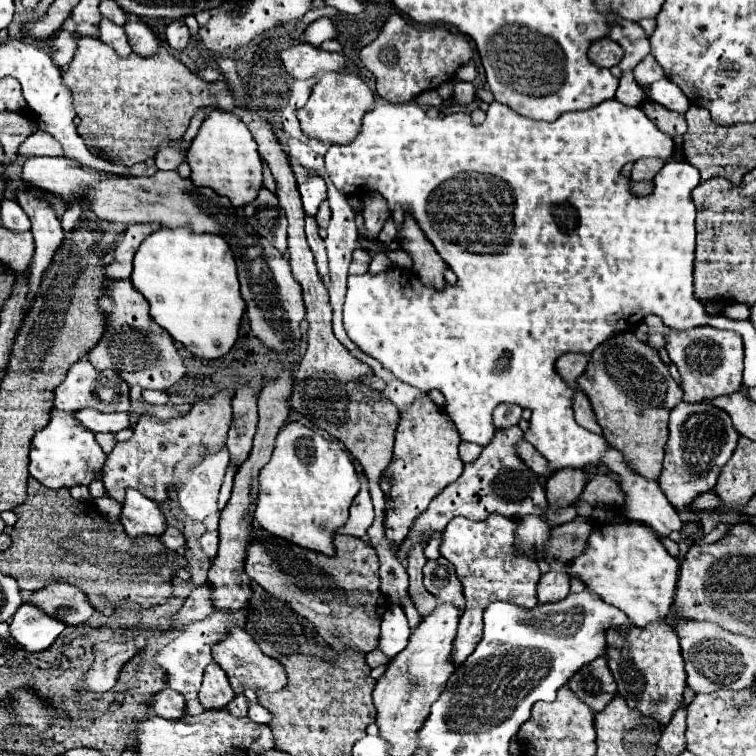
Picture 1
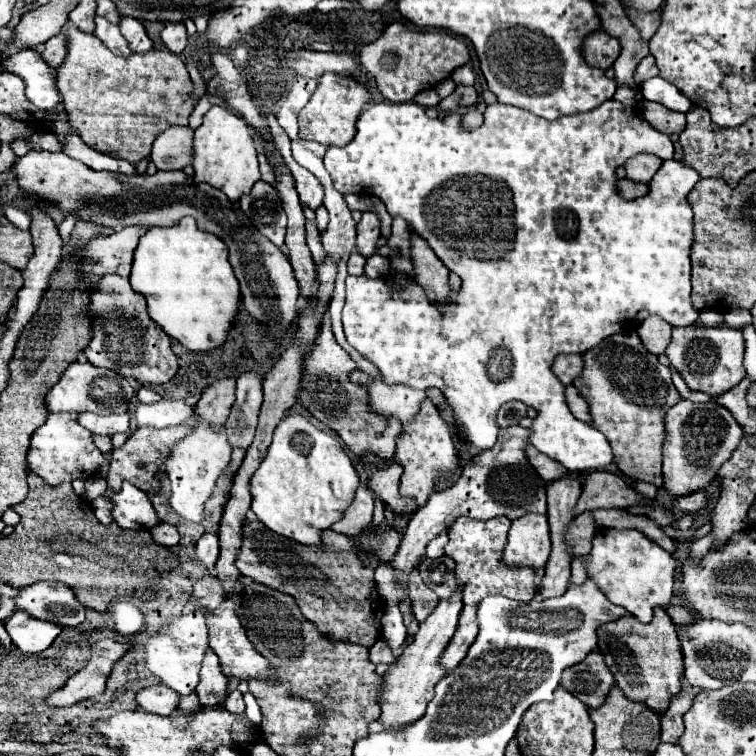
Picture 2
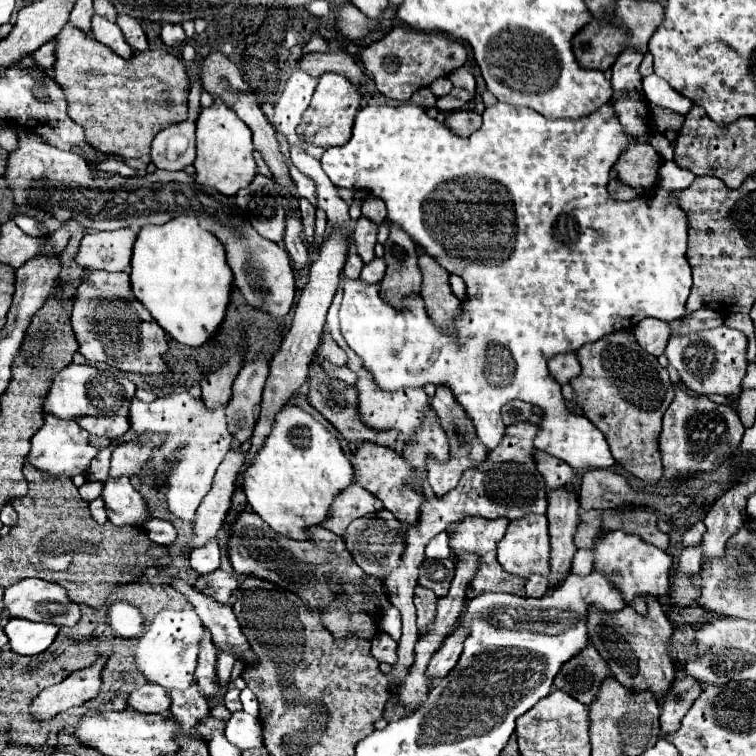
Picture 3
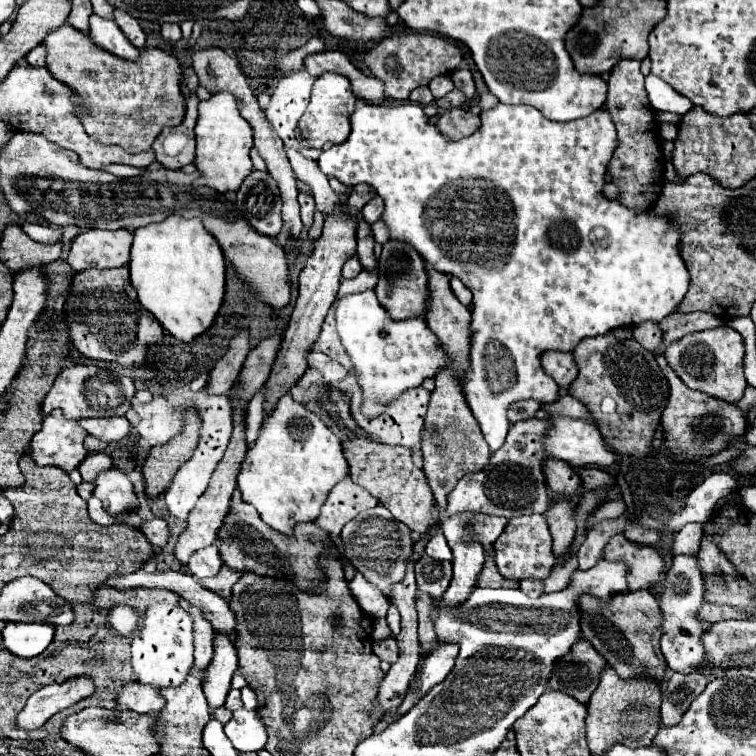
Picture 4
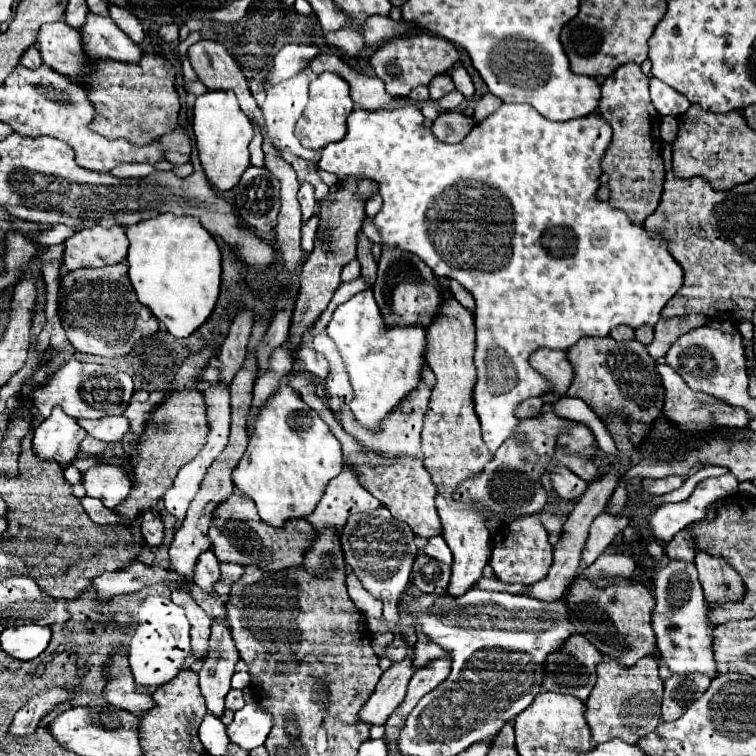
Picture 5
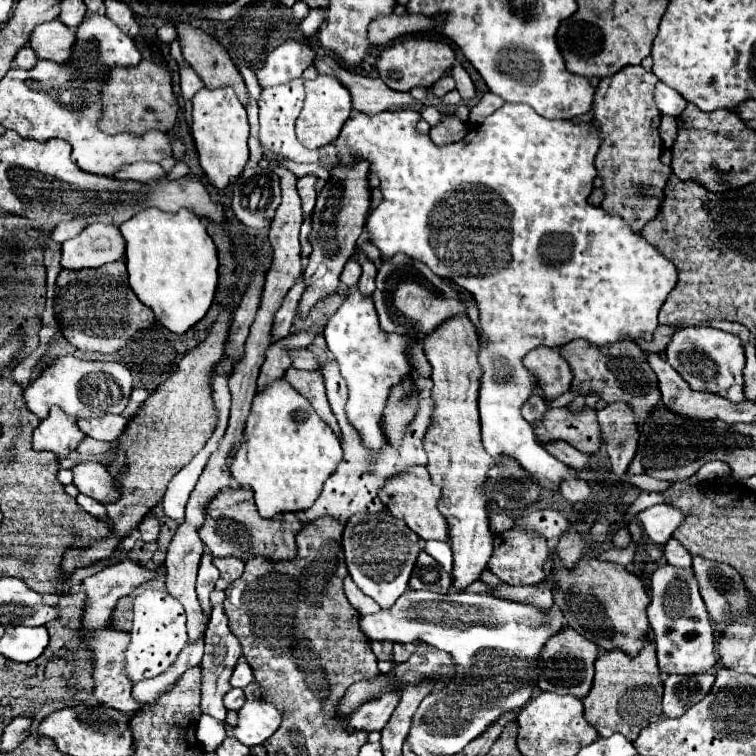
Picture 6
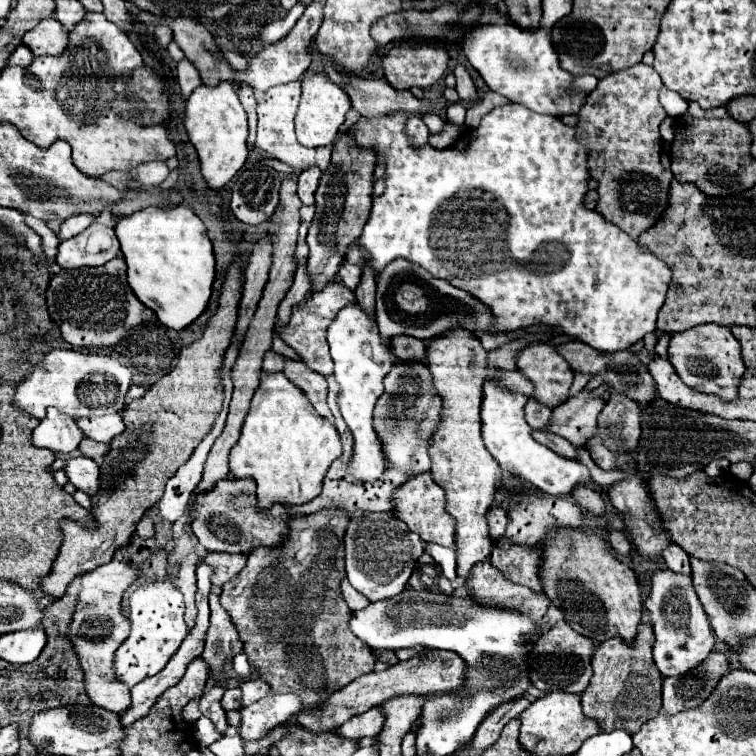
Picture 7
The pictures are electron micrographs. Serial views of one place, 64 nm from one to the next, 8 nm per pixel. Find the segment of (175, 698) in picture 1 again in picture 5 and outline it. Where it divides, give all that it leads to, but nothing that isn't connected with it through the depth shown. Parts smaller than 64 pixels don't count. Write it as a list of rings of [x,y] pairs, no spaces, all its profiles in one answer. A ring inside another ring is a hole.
[[[118,652],[110,658],[108,672],[110,672],[110,676],[108,676],[108,684],[104,688],[104,698],[112,706],[134,712],[134,714],[144,714],[150,708],[154,708],[152,694],[136,690],[136,682],[130,674],[128,658],[124,652]]]

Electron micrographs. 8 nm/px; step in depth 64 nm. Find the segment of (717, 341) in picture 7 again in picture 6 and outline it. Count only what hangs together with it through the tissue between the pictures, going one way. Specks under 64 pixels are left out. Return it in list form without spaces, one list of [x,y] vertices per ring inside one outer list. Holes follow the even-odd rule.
[[[688,326],[674,334],[666,348],[666,362],[688,382],[692,390],[718,394],[734,404],[744,402],[744,348],[736,334],[710,326]]]

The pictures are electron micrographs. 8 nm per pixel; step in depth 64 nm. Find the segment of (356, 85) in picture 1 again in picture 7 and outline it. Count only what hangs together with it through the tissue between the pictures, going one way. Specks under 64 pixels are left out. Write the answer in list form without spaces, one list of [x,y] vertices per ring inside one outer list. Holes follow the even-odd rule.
[[[316,74],[310,78],[302,78],[302,100],[296,114],[296,136],[298,142],[306,148],[318,148],[332,144],[338,134],[340,126],[346,120],[346,114],[350,110],[350,98],[346,92],[342,92],[340,86],[336,86],[328,76]]]

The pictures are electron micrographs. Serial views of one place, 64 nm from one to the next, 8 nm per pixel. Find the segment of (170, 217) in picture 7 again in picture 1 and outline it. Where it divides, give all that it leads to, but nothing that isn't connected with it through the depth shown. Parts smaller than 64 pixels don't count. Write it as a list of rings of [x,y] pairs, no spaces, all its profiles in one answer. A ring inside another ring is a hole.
[[[188,226],[160,228],[140,244],[134,256],[134,272],[130,280],[134,288],[150,302],[152,318],[194,356],[206,360],[218,360],[226,356],[236,344],[240,322],[246,312],[246,302],[240,296],[240,282],[238,282],[234,254],[222,236],[196,234]]]

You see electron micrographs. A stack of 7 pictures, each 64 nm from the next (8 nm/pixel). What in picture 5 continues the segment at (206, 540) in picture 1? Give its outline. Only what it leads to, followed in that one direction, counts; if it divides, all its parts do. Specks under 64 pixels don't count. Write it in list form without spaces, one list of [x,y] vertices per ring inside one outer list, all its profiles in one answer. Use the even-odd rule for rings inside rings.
[[[206,550],[204,554],[198,556],[198,562],[194,564],[194,578],[192,580],[200,588],[212,592],[212,584],[218,580],[218,576],[220,576],[220,562],[218,562],[218,558],[214,558],[212,550]]]

